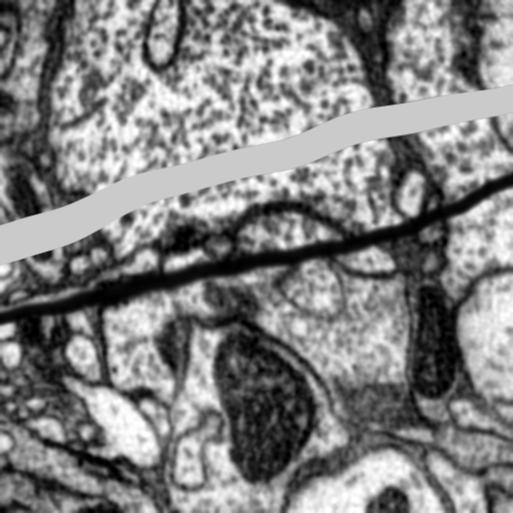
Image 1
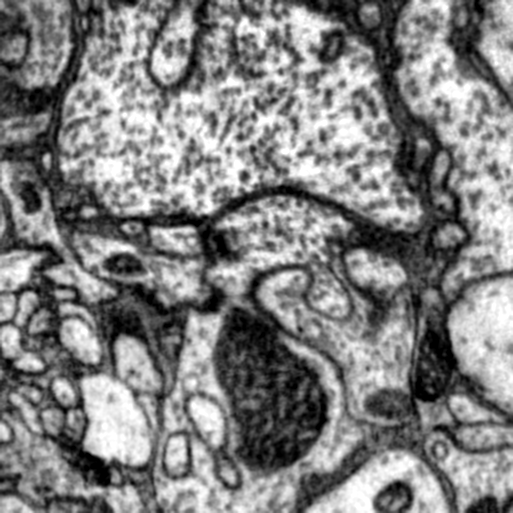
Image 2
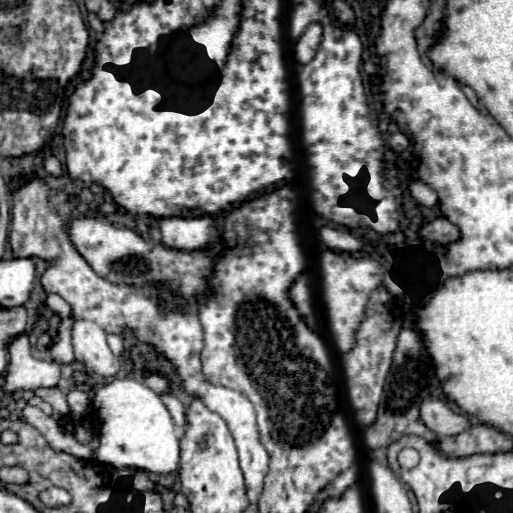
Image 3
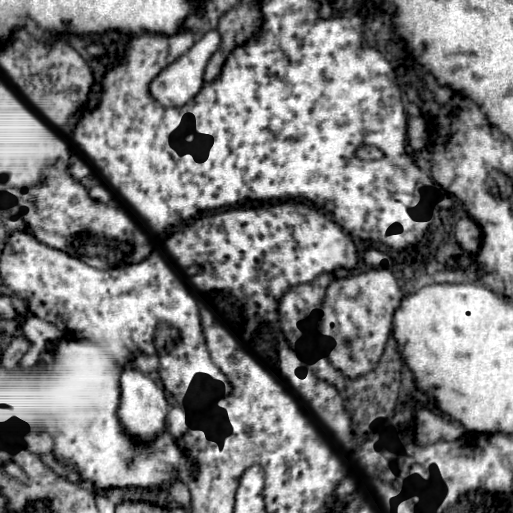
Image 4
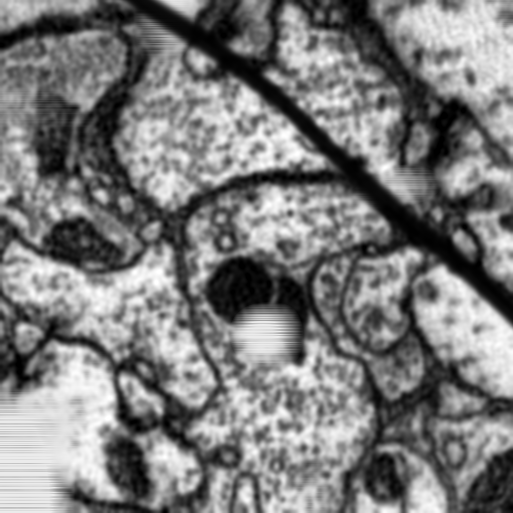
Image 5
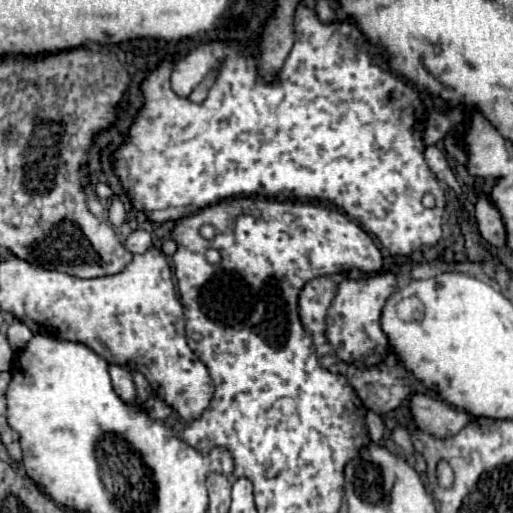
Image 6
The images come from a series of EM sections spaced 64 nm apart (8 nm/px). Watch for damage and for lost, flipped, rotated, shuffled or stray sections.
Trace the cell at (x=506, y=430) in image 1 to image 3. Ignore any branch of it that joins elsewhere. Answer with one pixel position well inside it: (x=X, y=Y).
(x=437, y=414)

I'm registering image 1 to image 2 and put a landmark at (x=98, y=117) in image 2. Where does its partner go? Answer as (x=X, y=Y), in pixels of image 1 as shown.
(x=93, y=116)

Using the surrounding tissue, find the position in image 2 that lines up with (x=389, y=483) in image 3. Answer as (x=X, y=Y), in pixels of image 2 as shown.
(x=423, y=473)

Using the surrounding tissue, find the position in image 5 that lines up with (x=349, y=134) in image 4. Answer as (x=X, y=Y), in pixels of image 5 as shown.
(x=345, y=142)

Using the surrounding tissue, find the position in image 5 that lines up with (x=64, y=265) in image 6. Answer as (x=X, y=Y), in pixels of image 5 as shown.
(x=70, y=258)

